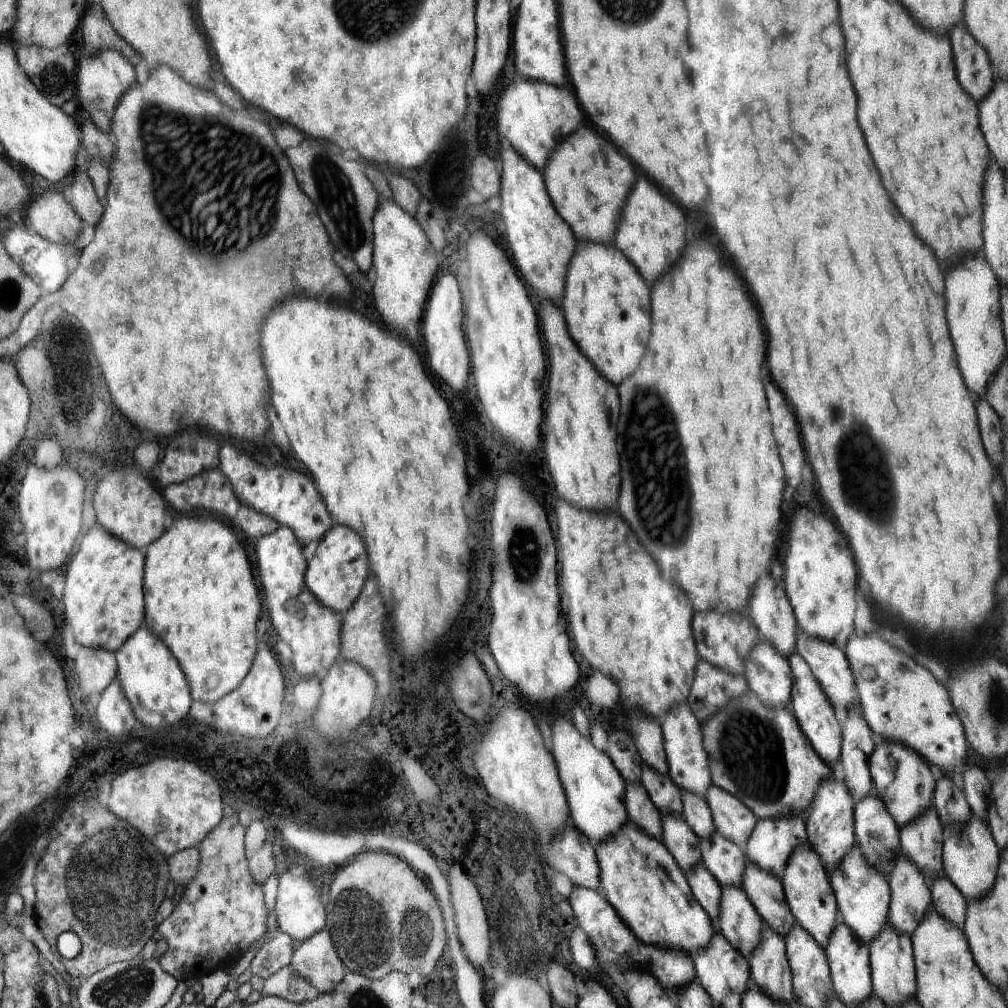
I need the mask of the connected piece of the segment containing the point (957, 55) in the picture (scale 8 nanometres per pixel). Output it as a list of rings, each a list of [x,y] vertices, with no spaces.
[[[964,24],[956,26],[950,34],[956,76],[960,86],[974,98],[982,100],[993,89],[996,76],[990,70],[990,58],[986,50],[972,38]]]

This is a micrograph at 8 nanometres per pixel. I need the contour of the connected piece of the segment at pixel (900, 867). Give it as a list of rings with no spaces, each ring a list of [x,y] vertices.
[[[901,852],[887,878],[890,889],[888,926],[910,938],[931,908],[928,879]]]

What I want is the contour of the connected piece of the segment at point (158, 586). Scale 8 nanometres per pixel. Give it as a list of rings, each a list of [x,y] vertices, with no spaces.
[[[216,518],[174,520],[168,532],[144,548],[143,572],[145,621],[148,628],[171,650],[189,684],[194,701],[216,702],[244,680],[256,654],[256,622],[260,618],[260,594],[234,532]]]

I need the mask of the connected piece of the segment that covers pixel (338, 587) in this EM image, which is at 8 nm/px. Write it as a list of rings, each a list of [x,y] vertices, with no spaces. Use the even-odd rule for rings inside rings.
[[[336,526],[331,527],[321,538],[312,560],[307,562],[305,583],[312,596],[324,607],[343,614],[352,608],[354,601],[360,596],[366,576],[368,576],[368,556],[362,538],[346,526]]]

